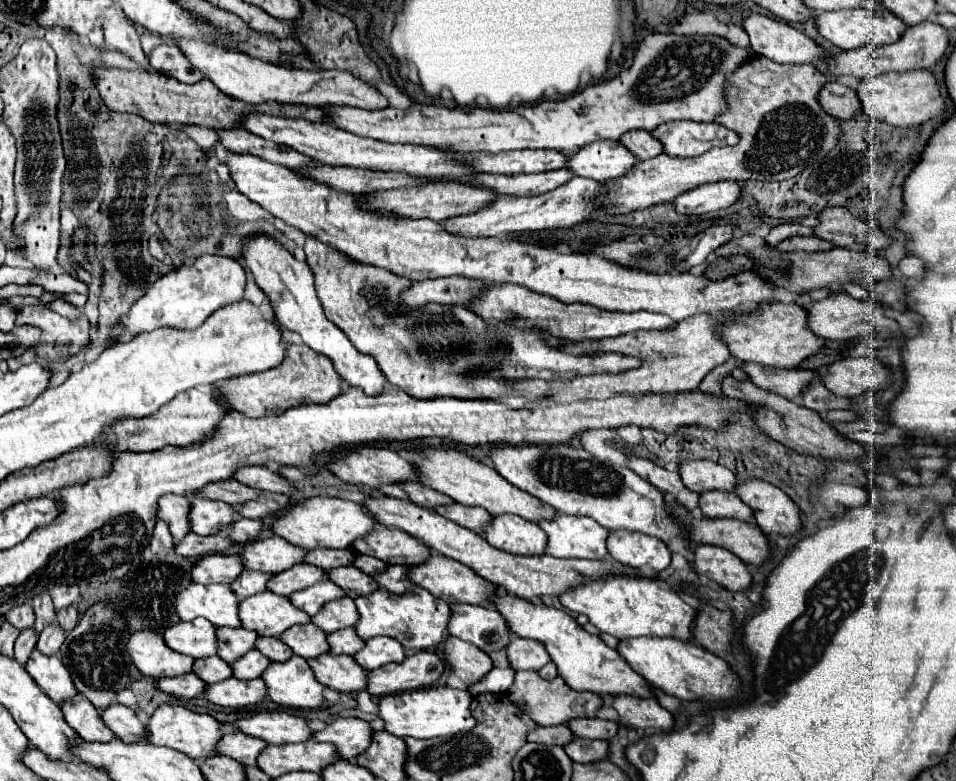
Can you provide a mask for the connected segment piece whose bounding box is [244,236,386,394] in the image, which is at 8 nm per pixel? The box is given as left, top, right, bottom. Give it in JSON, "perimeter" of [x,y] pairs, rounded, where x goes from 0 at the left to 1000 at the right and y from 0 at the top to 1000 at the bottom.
{"perimeter":[[[280,302],[259,305],[259,310],[255,312],[255,335],[259,343],[264,343],[268,364],[282,382],[291,415],[299,417],[305,425],[312,425],[320,443],[324,443],[328,451],[345,458],[351,476],[356,479],[356,484],[362,487],[366,494],[374,494],[383,504],[397,504],[402,499],[404,484],[397,476],[391,458],[377,453],[368,443],[368,438],[362,433],[362,428],[339,405],[337,389],[328,371],[328,353],[320,335],[312,335],[299,318],[295,318],[289,307],[280,305]]]}

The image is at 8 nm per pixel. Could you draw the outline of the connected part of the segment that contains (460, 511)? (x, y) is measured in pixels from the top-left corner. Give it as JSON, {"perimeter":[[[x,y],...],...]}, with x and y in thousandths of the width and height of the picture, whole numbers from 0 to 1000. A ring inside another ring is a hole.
{"perimeter":[[[479,643],[467,645],[467,648],[456,648],[454,653],[460,661],[464,661],[464,663],[469,663],[469,666],[473,666],[494,681],[500,681],[500,684],[504,684],[504,676],[515,666],[515,661],[508,653],[498,650],[498,648],[483,648]]]}

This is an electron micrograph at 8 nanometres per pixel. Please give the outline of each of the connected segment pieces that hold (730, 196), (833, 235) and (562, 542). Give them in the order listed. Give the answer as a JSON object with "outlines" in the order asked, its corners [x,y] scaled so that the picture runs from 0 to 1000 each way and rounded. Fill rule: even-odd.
{"outlines":[[[[747,233],[734,236],[728,243],[720,243],[709,248],[703,256],[709,274],[738,274],[762,266],[774,251],[774,241],[770,233]]],[[[864,266],[860,269],[860,274],[856,277],[856,287],[851,289],[851,302],[870,310],[872,315],[897,315],[897,312],[908,312],[912,318],[929,318],[931,305],[925,302],[923,297],[916,300],[910,294],[910,289],[906,287],[906,282],[891,277],[885,266]]],[[[582,656],[575,666],[563,666],[573,686],[571,709],[579,714],[613,714],[628,717],[636,709],[636,679],[613,661],[592,661]]]]}

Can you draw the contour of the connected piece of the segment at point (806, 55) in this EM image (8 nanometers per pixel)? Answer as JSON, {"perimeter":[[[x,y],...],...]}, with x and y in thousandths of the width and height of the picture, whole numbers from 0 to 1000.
{"perimeter":[[[785,18],[776,36],[785,46],[785,59],[791,69],[801,72],[816,82],[847,82],[854,74],[862,74],[862,67],[837,38],[797,20]]]}

